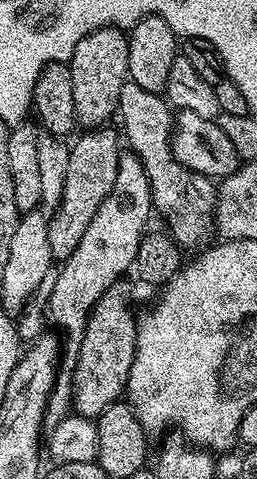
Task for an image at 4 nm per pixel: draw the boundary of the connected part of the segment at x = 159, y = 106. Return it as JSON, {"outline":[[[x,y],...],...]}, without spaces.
{"outline":[[[128,81],[120,89],[116,115],[119,120],[122,118],[120,131],[125,142],[126,139],[130,142],[129,150],[140,160],[148,173],[148,181],[154,198],[153,210],[157,214],[159,211],[166,218],[166,223],[170,226],[167,227],[170,236],[178,242],[179,247],[187,252],[194,250],[194,252],[197,252],[199,249],[211,246],[212,238],[210,239],[210,234],[213,236],[216,231],[214,225],[214,207],[218,203],[216,183],[215,180],[207,179],[205,175],[197,175],[195,171],[188,170],[184,164],[176,161],[176,157],[170,148],[170,136],[174,130],[174,115],[169,102],[159,92],[140,89],[140,85]]]}

